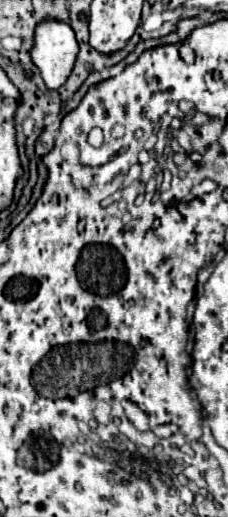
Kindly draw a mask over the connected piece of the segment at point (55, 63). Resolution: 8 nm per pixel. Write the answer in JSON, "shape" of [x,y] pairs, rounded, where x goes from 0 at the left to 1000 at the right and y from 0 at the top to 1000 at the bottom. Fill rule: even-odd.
{"shape":[[[241,39],[171,46],[132,106],[206,170],[250,174],[285,162],[285,155],[311,143],[338,101],[346,89],[329,77],[329,62],[303,46]]]}

